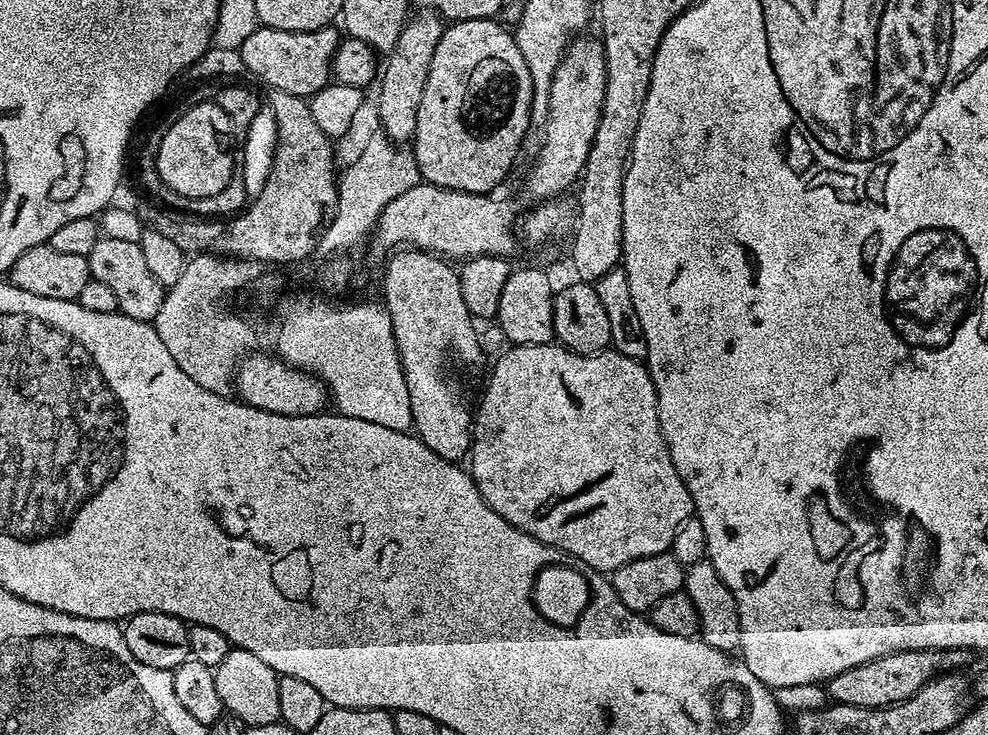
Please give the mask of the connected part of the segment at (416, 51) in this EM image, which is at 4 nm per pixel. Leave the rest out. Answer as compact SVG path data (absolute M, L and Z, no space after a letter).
M424 10L416 15L405 24L395 50L387 57L388 65L385 68L383 65L378 76L380 93L376 96L376 112L380 115L380 126L384 135L397 142L411 141L418 126L418 106L422 102L422 90L426 90L430 62L434 62L434 50L438 50L438 42L446 27L445 21L434 12Z

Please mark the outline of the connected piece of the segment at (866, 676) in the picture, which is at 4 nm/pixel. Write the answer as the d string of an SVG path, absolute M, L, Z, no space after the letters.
M923 648L917 652L886 654L882 658L862 662L862 666L850 666L850 670L842 670L842 674L834 674L834 678L826 682L827 696L829 701L846 706L889 708L918 694L918 690L936 676L964 670L960 668L966 667L972 656L967 648Z

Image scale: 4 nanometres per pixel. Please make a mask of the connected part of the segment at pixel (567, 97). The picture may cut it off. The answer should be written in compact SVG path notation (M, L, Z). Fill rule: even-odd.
M588 34L573 39L564 50L559 66L554 70L548 95L548 115L543 121L544 145L536 156L536 165L528 176L528 188L536 198L556 198L559 192L579 181L590 146L594 142L594 130L598 130L600 107L604 104L606 86L606 62L604 46L599 39L591 40Z

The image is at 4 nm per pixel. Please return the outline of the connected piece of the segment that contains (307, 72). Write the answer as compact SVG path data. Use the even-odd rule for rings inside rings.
M329 26L309 32L287 32L257 27L240 46L247 75L257 76L269 89L277 88L287 94L310 98L330 83L334 50L342 39L341 33L334 29Z

